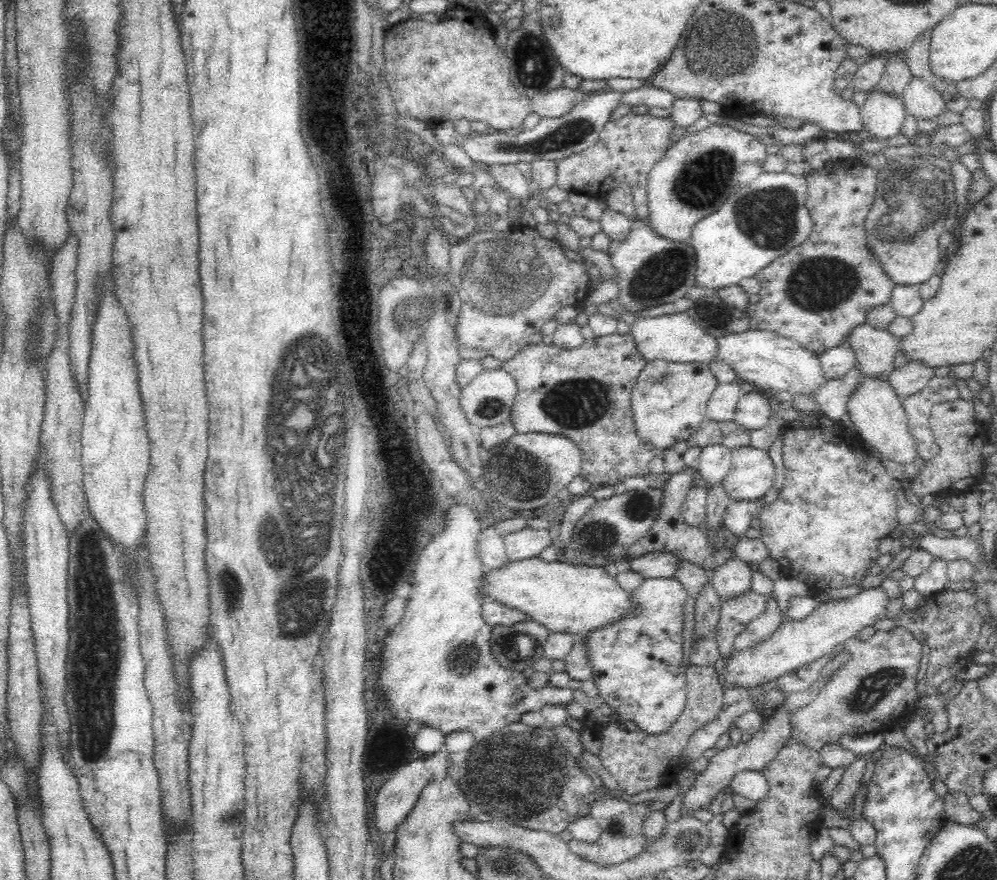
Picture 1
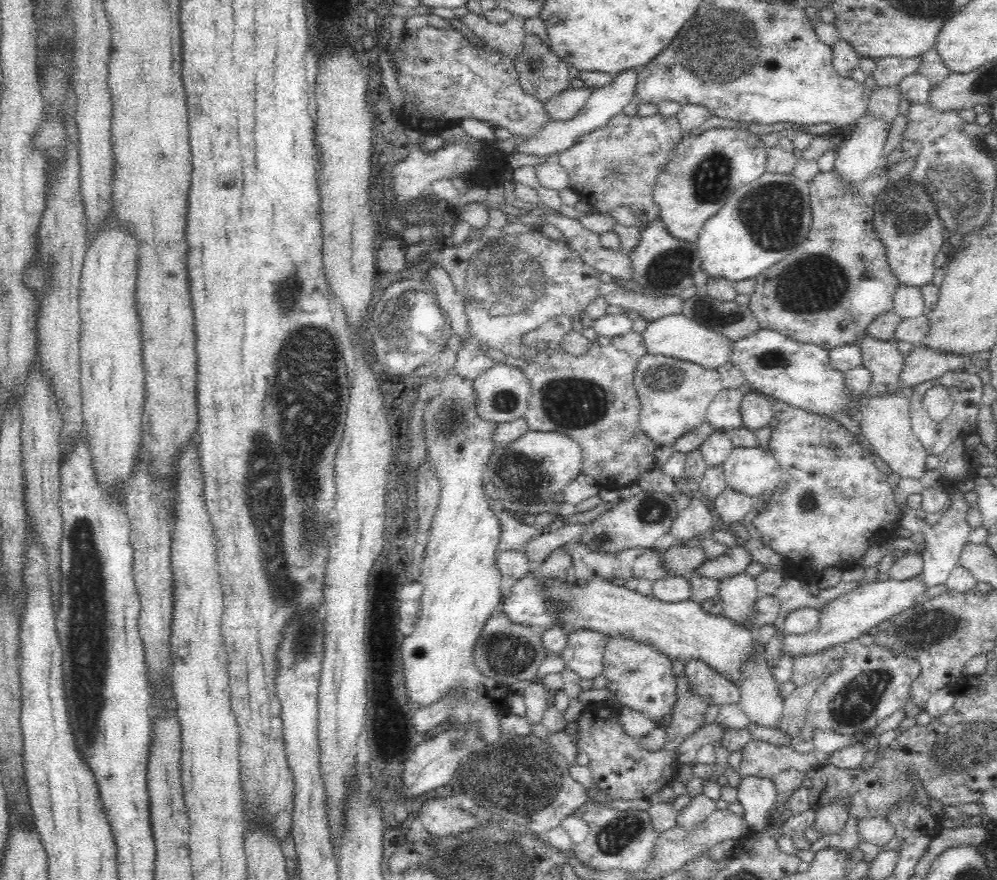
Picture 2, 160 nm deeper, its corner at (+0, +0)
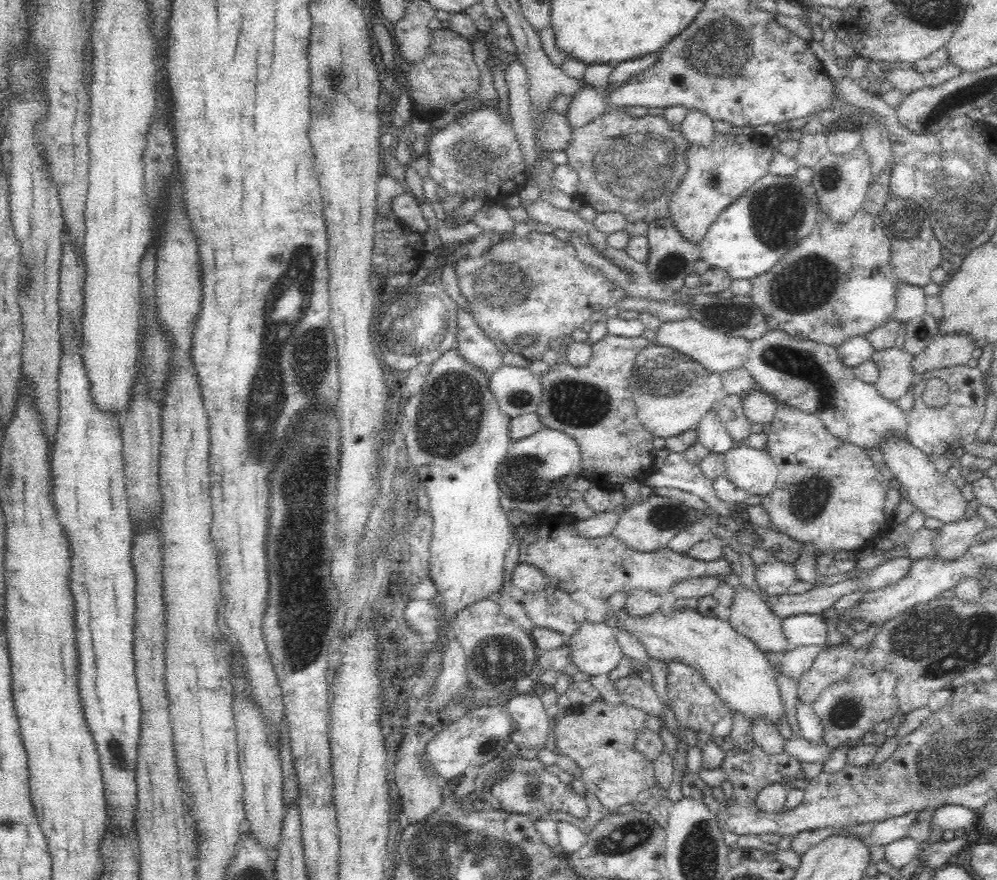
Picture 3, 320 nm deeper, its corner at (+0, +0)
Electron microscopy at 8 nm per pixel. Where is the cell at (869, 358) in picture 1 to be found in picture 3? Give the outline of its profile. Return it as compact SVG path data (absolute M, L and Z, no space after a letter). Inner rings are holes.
M894 346L874 352L872 356L874 363L878 365L879 377L874 383L880 396L888 400L905 403L912 393L912 368L913 356L907 354L903 348Z

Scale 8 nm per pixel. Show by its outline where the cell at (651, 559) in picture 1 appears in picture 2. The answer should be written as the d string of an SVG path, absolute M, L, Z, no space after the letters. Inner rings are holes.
M682 544L680 546L672 546L668 552L664 553L664 561L666 561L666 569L668 573L675 576L684 576L689 578L693 571L702 565L706 559L706 550L701 546L688 546Z

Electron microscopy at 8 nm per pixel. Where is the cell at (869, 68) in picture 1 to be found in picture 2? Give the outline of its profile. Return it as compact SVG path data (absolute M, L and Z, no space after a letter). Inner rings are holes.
M922 55L910 58L885 56L875 59L876 68L871 76L875 78L877 87L892 88L902 78L917 73L922 59Z

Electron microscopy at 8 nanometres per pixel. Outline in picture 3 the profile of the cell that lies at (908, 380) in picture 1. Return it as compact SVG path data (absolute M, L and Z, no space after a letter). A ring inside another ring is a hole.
M939 332L922 354L913 356L914 372L926 372L932 368L964 365L971 362L972 354L978 348L971 336L963 332L941 334Z

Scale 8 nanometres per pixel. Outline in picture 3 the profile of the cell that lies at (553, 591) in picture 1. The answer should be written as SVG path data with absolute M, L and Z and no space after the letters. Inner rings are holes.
M623 608L615 615L614 624L616 621L620 629L632 632L640 640L650 658L665 662L677 660L699 672L734 716L743 716L750 724L756 719L766 719L776 727L786 717L784 702L776 683L777 669L770 665L762 651L735 632L721 615L703 616L692 608L667 614L659 609L654 616L633 620Z

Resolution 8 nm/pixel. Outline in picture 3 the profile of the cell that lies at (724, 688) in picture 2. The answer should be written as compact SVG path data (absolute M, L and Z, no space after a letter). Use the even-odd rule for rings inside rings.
M677 660L667 662L666 687L671 710L681 727L695 732L706 732L711 737L728 737L732 728L734 714L719 700L719 697L699 672Z

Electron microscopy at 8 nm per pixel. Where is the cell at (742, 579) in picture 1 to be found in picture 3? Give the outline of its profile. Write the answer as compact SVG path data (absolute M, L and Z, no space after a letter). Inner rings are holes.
M743 586L735 590L735 592L734 604L727 612L729 624L733 627L733 630L750 640L764 654L773 652L780 657L786 651L789 651L790 645L788 645L788 640L782 629L782 619L775 616L769 606L762 602L760 596L754 594L752 590L748 590L748 588Z

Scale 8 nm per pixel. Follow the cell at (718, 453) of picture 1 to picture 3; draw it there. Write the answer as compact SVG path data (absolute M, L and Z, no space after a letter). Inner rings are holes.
M714 408L708 410L704 416L698 420L696 426L697 441L703 444L709 452L721 452L725 454L727 450L733 447L730 435L724 426L724 423L717 415Z

